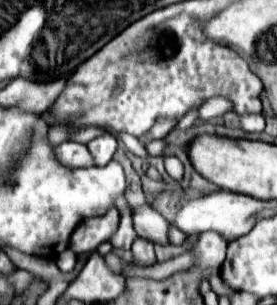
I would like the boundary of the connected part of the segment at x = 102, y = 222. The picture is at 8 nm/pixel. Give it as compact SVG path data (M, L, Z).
M114 207L106 209L106 213L102 213L100 217L88 217L86 221L82 221L82 225L78 225L78 229L74 229L70 237L70 249L76 255L96 251L100 243L110 241L110 237L116 233L118 221L120 215Z

